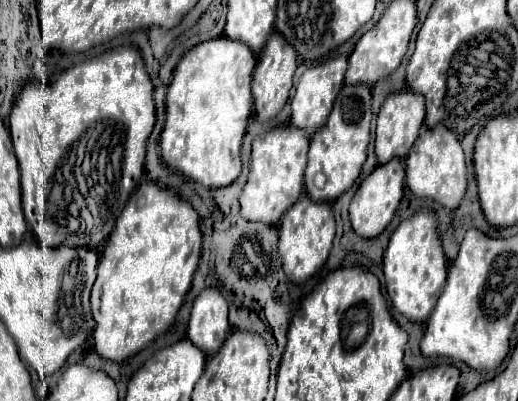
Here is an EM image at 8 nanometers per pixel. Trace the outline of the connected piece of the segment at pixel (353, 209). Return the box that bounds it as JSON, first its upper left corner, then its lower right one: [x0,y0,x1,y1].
[349,159,405,239]

